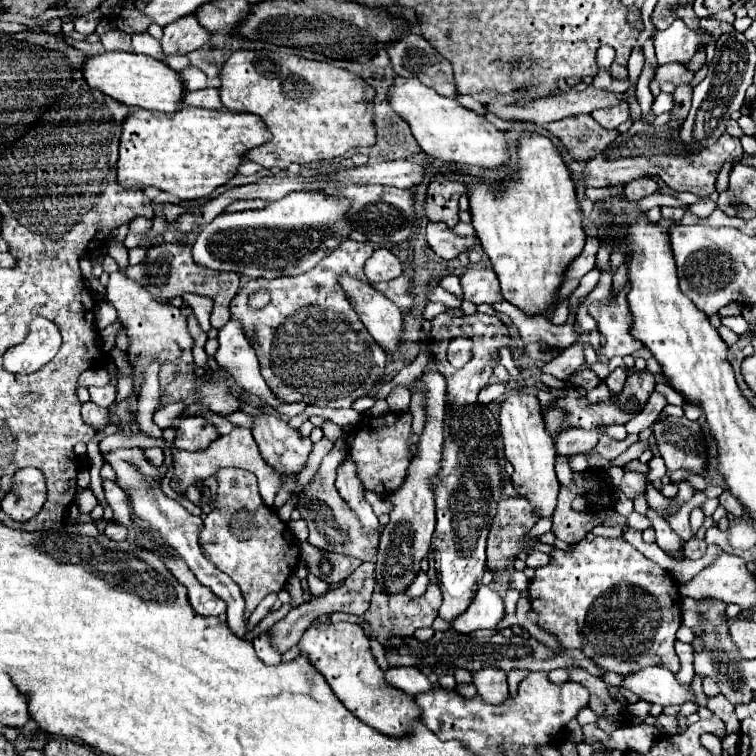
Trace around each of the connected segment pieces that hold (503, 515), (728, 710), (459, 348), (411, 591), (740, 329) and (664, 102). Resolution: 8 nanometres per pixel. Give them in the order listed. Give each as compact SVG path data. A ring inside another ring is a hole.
M502 498L498 502L498 514L490 526L488 546L486 546L486 554L488 554L486 566L492 574L504 572L512 564L512 558L516 558L532 542L538 542L538 538L528 538L528 532L538 522L538 518L540 516L536 514L536 510L530 506L530 502L526 498Z
M716 694L716 698L708 698L706 708L712 710L724 722L727 735L740 730L740 720L734 714L734 706L722 694Z
M466 336L452 338L447 350L447 359L455 368L462 368L472 356L472 342Z
M416 574L416 578L414 578L414 582L412 582L412 586L408 586L408 590L406 590L406 594L408 596L412 596L412 598L416 598L416 596L422 596L424 594L424 590L426 590L426 586L428 586L428 574Z
M726 316L726 318L722 318L722 324L728 326L730 330L734 330L736 334L746 334L750 328L750 324L742 316Z
M660 92L660 94L656 96L654 104L652 104L652 112L654 112L654 114L664 114L664 112L670 112L670 108L672 108L672 96Z

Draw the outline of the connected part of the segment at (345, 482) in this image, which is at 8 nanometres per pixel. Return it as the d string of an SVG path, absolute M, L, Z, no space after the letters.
M350 458L344 460L344 464L338 468L338 478L336 478L336 488L338 494L346 500L346 504L354 510L354 514L360 518L362 530L364 532L380 532L380 522L378 516L374 514L372 506L364 500L364 486L356 478L356 466Z

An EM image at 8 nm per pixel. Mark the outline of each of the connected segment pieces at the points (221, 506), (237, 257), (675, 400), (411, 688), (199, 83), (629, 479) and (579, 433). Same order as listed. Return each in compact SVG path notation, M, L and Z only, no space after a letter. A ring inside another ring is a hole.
M220 468L216 474L218 490L212 512L204 516L200 546L206 558L228 574L242 590L246 600L246 620L250 612L270 592L280 592L298 564L298 542L278 514L264 504L256 476L242 468Z
M290 192L280 200L268 202L260 210L242 210L242 212L224 212L216 216L210 224L204 226L204 230L196 236L196 242L192 244L192 258L196 264L212 268L212 270L224 270L224 272L238 272L250 278L280 278L280 276L296 276L302 272L308 272L314 268L326 254L330 254L340 242L348 238L352 232L352 226L346 218L348 210L346 200L328 198L320 192Z
M656 383L654 390L662 394L667 399L668 404L677 406L682 406L684 404L684 398L668 385Z
M388 668L386 684L402 690L408 696L416 696L420 692L432 690L432 682L416 668Z
M186 66L184 70L180 70L180 76L182 76L182 82L184 82L184 88L186 90L200 90L200 88L206 88L206 74L196 68L196 66Z
M624 472L624 478L620 482L620 490L632 500L636 494L646 490L646 478L640 472Z
M566 430L558 436L554 442L556 454L558 456L572 456L580 452L588 452L590 448L596 446L600 434L596 432L586 432L586 430Z

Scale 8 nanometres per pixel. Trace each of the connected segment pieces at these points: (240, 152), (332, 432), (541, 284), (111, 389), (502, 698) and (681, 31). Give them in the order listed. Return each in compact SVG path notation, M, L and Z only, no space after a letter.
M186 106L172 114L130 108L120 136L118 182L124 188L154 186L182 200L200 200L226 184L242 162L246 150L270 140L266 124L248 112L206 110Z
M330 420L322 422L322 432L324 432L324 438L328 438L330 442L336 442L338 438L344 436L344 428L334 424L334 422L330 422Z
M522 132L516 142L516 148L518 148L520 176L502 182L496 192L484 182L472 182L472 186L468 186L468 200L470 200L472 226L486 254L490 256L490 262L494 272L498 274L504 298L510 304L518 306L522 312L534 316L546 310L548 306L552 306L556 290L562 284L562 274L566 266L582 252L586 234L582 230L582 214L580 214L576 192L574 192L574 180L570 176L570 170L562 162L560 152L552 144L552 140L540 134Z
M106 384L106 386L100 386L100 388L90 386L88 392L90 392L90 400L98 406L104 406L104 408L112 406L114 400L116 400L116 386L114 384Z
M484 668L474 674L474 686L478 690L478 696L486 704L504 704L508 698L508 684L506 674L496 668Z
M676 18L666 30L658 30L652 36L658 66L668 62L686 64L700 48L712 42L712 34L706 30L692 30L682 18Z

